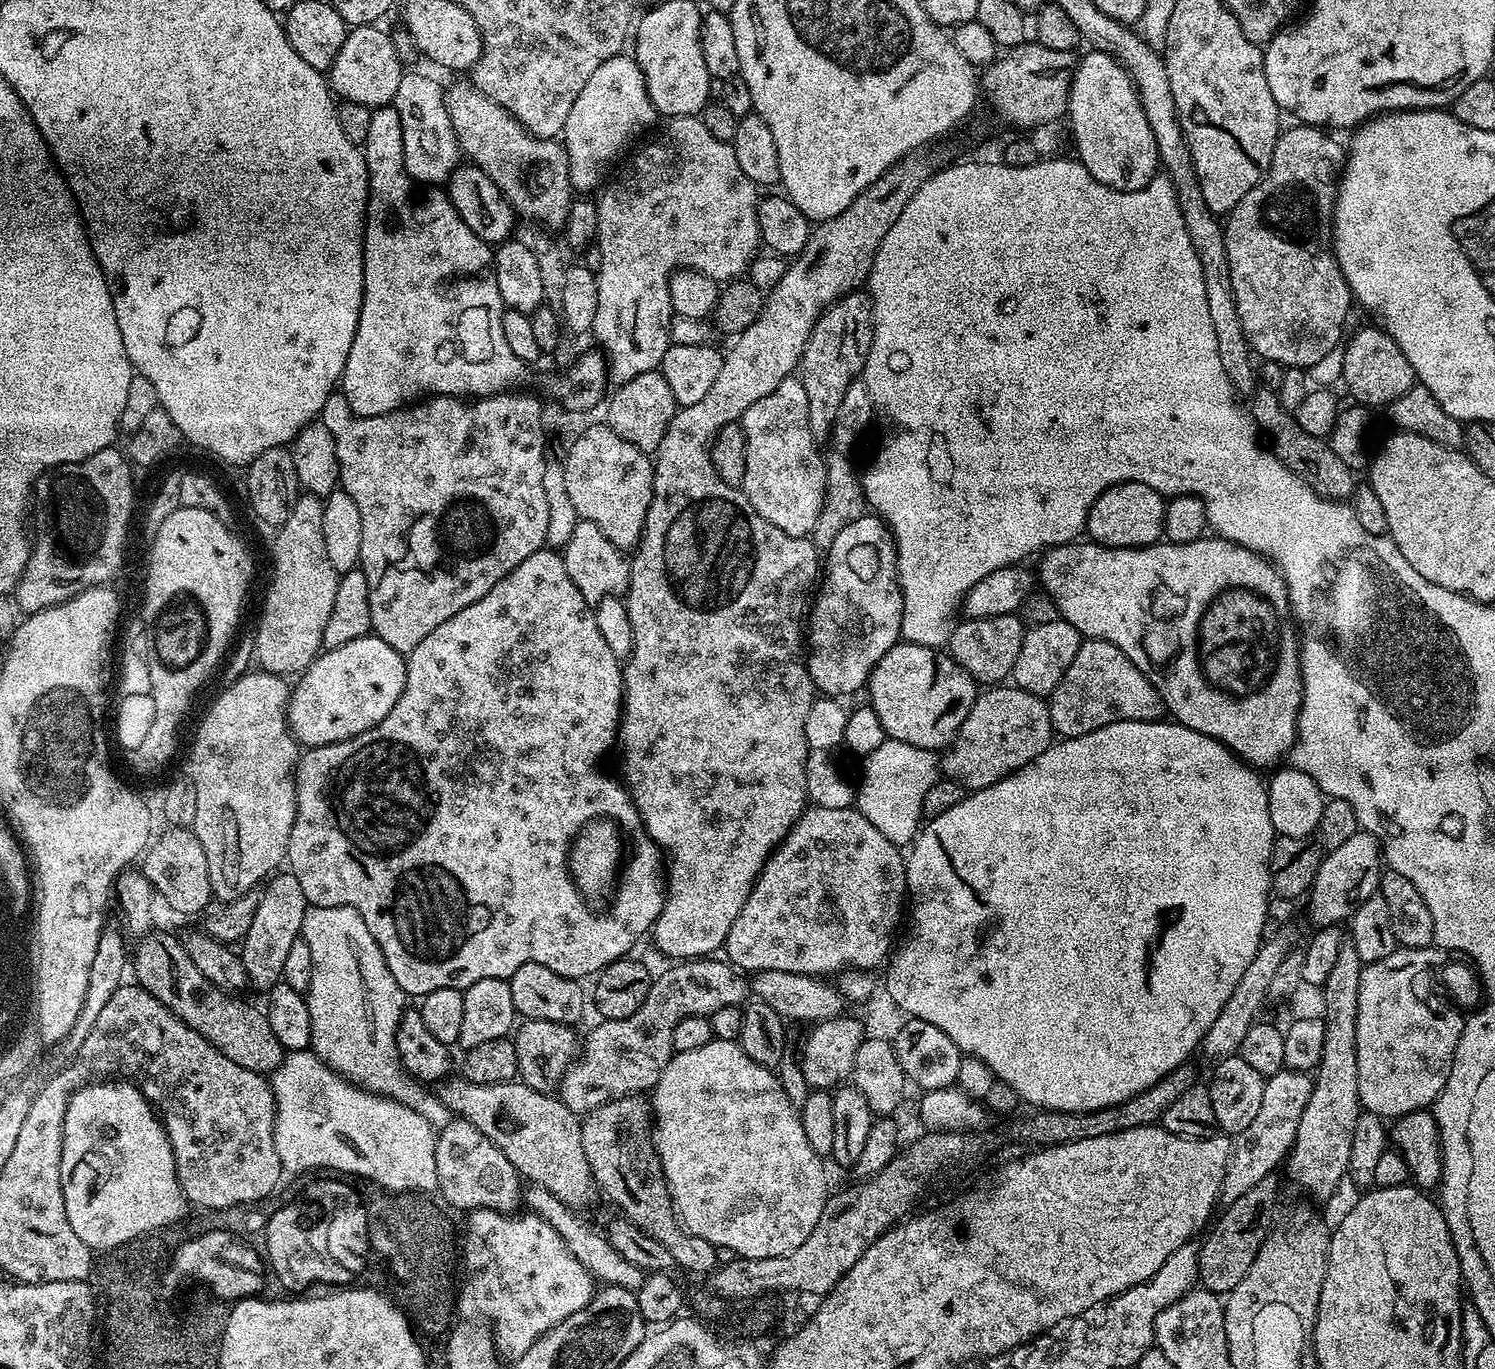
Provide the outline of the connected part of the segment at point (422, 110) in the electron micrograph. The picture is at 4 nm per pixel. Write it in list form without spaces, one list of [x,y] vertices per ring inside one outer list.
[[[416,70],[405,71],[398,86],[398,94],[394,94],[391,103],[391,107],[398,110],[398,118],[402,121],[404,165],[417,184],[444,186],[462,164],[460,144],[456,141],[454,126],[446,110],[446,88],[434,77],[412,71]]]

